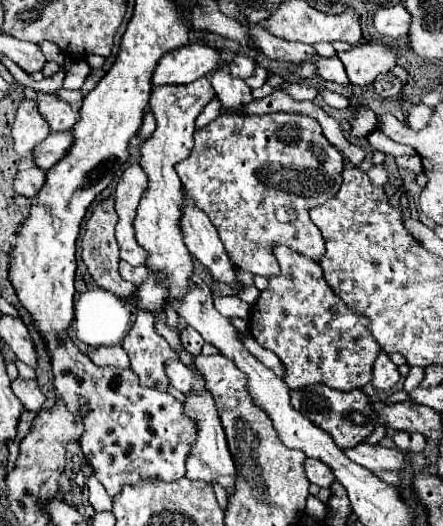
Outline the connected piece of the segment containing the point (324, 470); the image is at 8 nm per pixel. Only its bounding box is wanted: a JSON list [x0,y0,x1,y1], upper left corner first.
[304,459,336,487]

